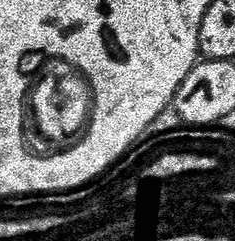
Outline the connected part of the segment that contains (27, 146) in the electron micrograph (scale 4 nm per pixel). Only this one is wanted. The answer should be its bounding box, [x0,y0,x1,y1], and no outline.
[18,49,98,161]

